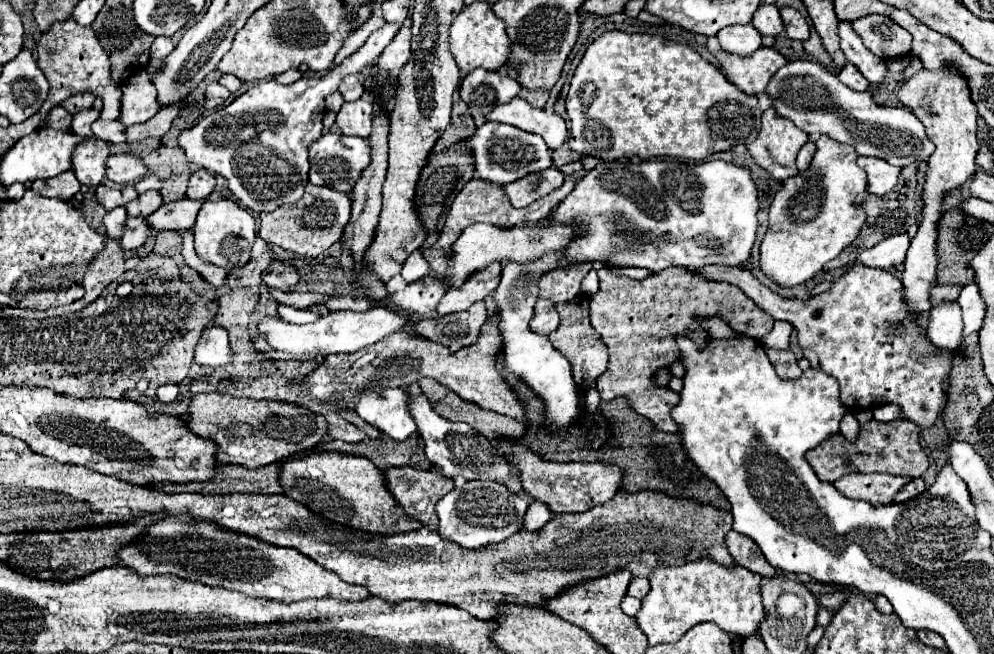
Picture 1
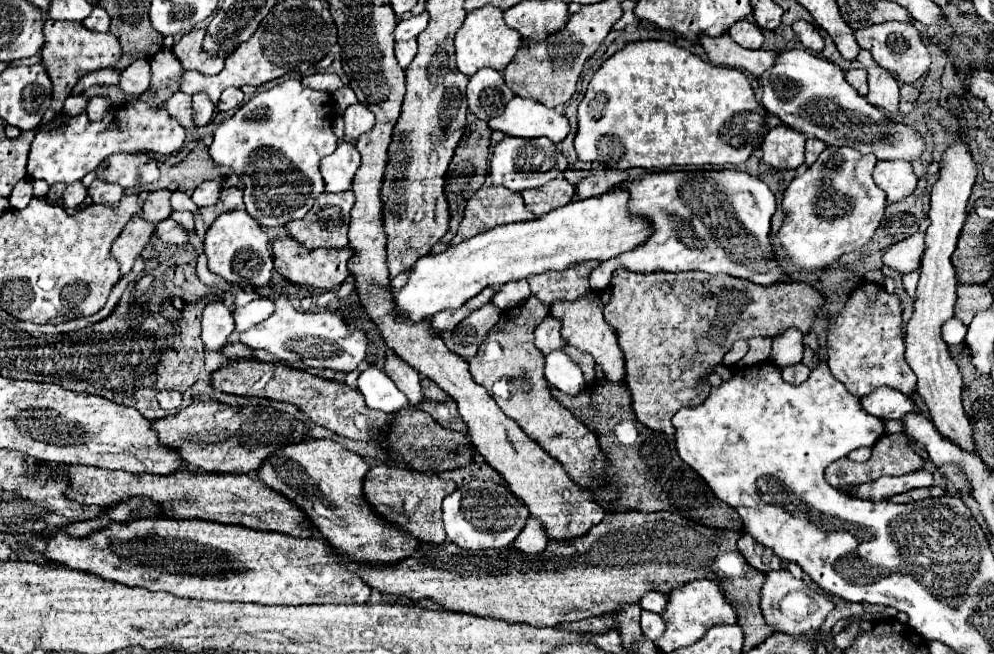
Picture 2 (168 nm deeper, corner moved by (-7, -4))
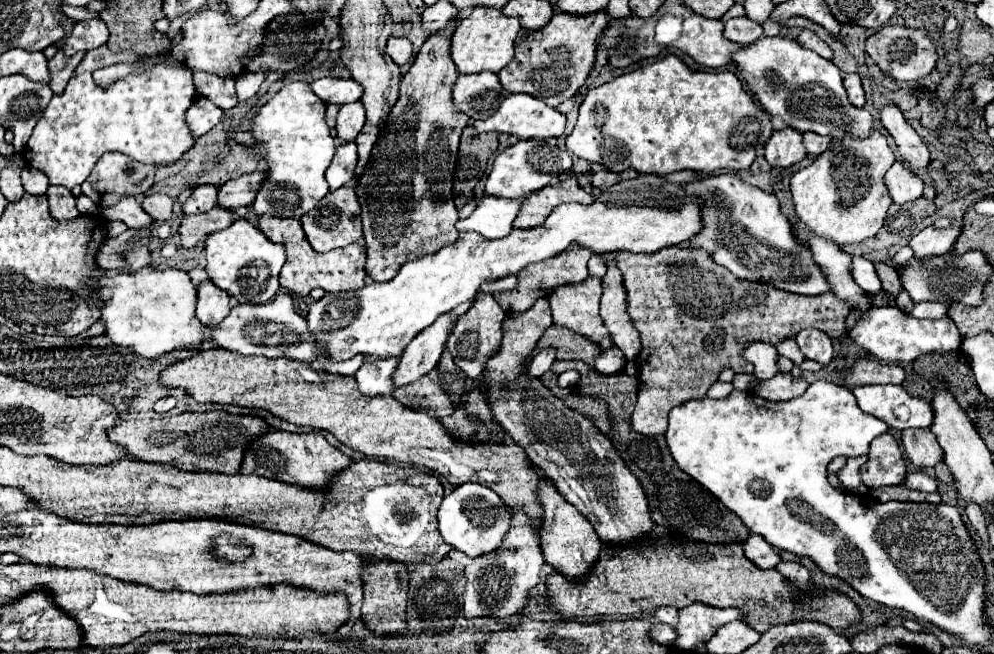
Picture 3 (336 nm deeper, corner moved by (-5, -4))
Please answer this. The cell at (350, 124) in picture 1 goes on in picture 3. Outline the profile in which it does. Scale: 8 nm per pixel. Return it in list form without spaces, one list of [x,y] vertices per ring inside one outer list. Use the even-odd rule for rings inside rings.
[[[361,101],[341,105],[337,115],[337,127],[335,127],[337,137],[343,141],[353,141],[359,135],[363,123],[365,123],[365,109]]]

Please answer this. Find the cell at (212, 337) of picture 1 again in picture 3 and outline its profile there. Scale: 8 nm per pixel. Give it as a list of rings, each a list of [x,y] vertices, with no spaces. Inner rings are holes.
[[[203,281],[199,285],[199,303],[197,303],[197,317],[205,325],[217,325],[225,319],[231,311],[229,295],[215,287],[211,281]]]

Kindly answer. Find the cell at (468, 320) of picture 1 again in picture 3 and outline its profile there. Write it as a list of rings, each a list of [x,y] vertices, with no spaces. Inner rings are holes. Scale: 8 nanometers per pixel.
[[[477,293],[469,311],[457,319],[457,325],[453,327],[453,333],[449,335],[449,341],[447,341],[447,349],[453,355],[455,365],[469,379],[477,379],[483,373],[489,357],[493,357],[497,353],[497,349],[501,345],[501,337],[503,337],[503,329],[501,329],[503,319],[505,319],[505,311],[497,305],[497,301],[493,299],[491,293]]]

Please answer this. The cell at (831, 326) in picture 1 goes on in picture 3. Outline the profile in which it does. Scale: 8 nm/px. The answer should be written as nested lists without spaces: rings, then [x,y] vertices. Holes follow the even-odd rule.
[[[859,359],[855,361],[851,373],[845,377],[845,383],[853,389],[859,385],[873,385],[873,383],[901,383],[905,379],[905,371],[899,365],[879,363],[875,359]]]

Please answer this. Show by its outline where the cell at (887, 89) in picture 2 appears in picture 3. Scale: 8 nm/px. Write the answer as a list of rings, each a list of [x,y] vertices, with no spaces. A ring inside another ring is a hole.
[[[887,105],[881,109],[881,123],[893,137],[901,161],[909,165],[913,173],[923,171],[929,165],[929,149],[923,139],[915,133],[915,129],[907,123],[899,107]]]

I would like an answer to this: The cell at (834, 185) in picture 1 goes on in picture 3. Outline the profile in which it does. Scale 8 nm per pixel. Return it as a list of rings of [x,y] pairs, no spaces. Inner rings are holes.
[[[873,131],[861,141],[847,137],[831,143],[811,165],[799,169],[791,177],[797,217],[811,233],[823,235],[837,245],[859,243],[877,235],[885,225],[887,209],[893,203],[883,177],[895,161],[885,135],[879,131]]]

